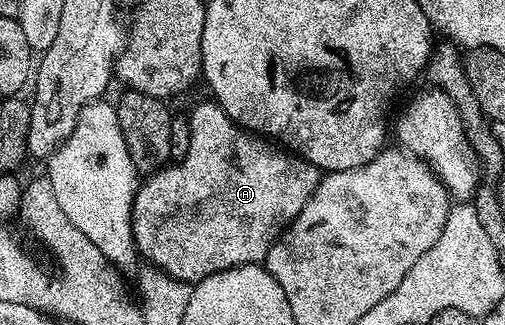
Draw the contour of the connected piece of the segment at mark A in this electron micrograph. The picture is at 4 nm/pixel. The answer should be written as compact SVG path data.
M206 99L196 107L192 113L189 113L191 122L191 138L189 139L189 151L178 158L174 163L168 163L161 169L155 170L146 178L147 181L138 186L135 190L135 198L131 204L131 226L133 227L133 239L135 248L140 258L146 259L152 266L161 273L166 273L175 280L194 283L213 275L217 271L225 271L229 267L241 267L242 265L257 265L266 262L271 245L278 239L283 230L291 224L293 218L299 214L301 207L309 203L313 191L319 185L321 171L313 163L306 161L304 157L298 156L270 140L264 139L249 129L244 129L238 125L226 111L218 105L213 99Z

